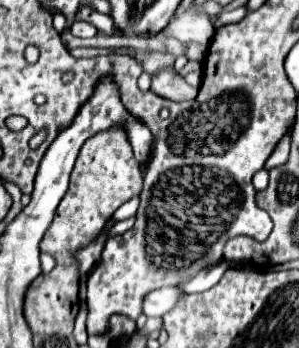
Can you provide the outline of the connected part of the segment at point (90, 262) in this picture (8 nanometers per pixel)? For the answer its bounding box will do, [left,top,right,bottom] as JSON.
[76,219,112,277]

